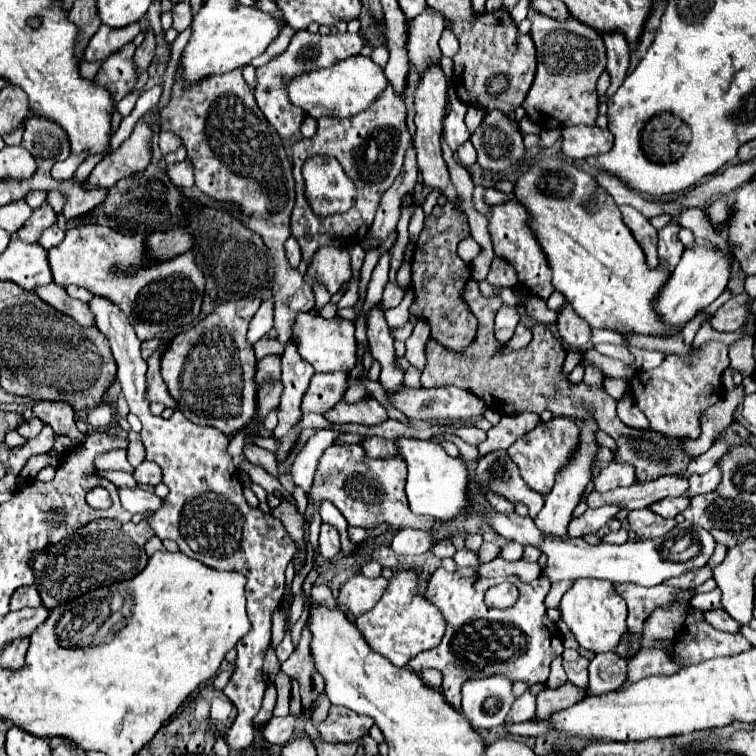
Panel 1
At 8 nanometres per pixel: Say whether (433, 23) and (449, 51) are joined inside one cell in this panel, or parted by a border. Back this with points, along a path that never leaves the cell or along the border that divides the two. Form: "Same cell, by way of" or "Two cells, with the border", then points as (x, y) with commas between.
Two cells, with the border (442, 56), (439, 47), (439, 41), (447, 23)

